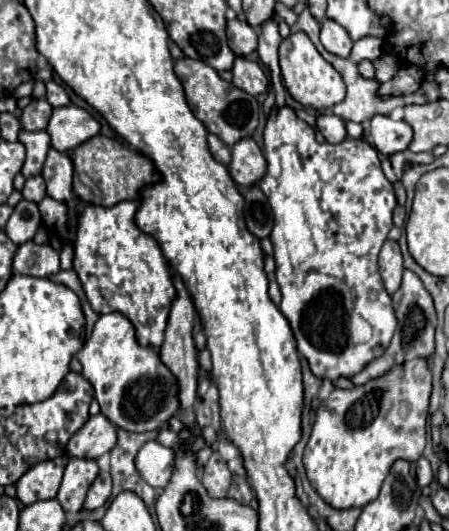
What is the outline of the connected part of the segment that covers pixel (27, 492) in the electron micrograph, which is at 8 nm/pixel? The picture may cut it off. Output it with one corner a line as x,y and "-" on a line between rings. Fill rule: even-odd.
58,456
46,462
34,464
22,478
16,482
16,496
18,500
28,506
36,500
50,500
56,498
58,486
62,482
62,474
66,468
68,456

